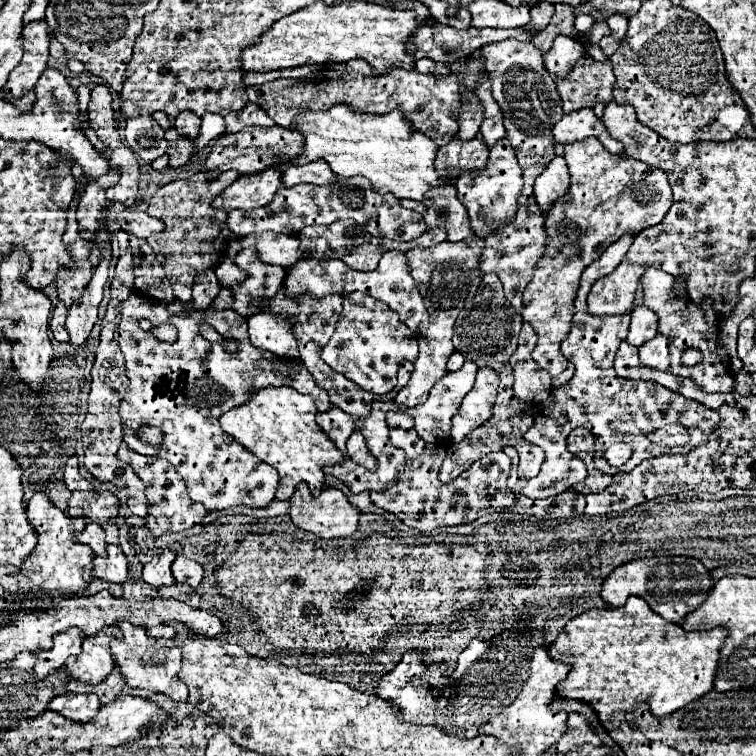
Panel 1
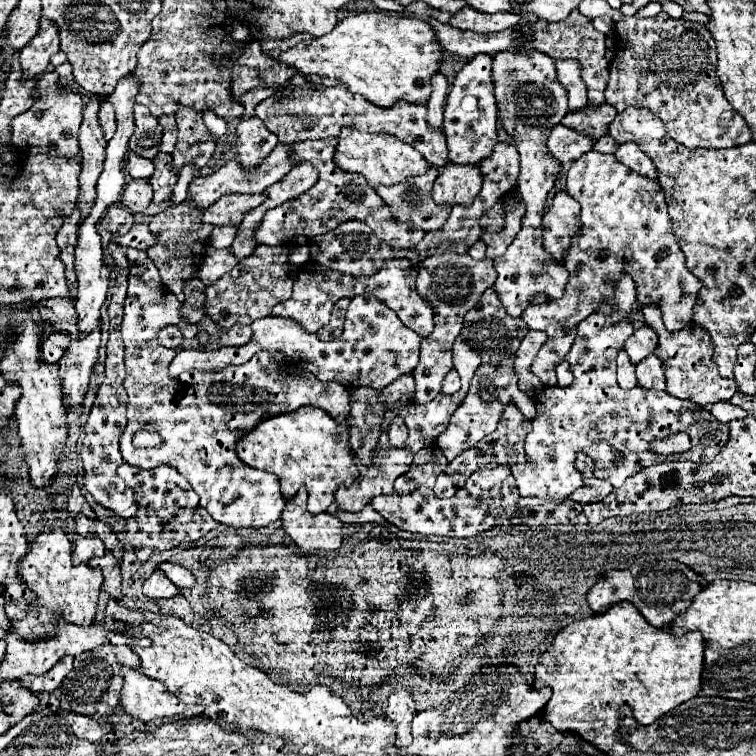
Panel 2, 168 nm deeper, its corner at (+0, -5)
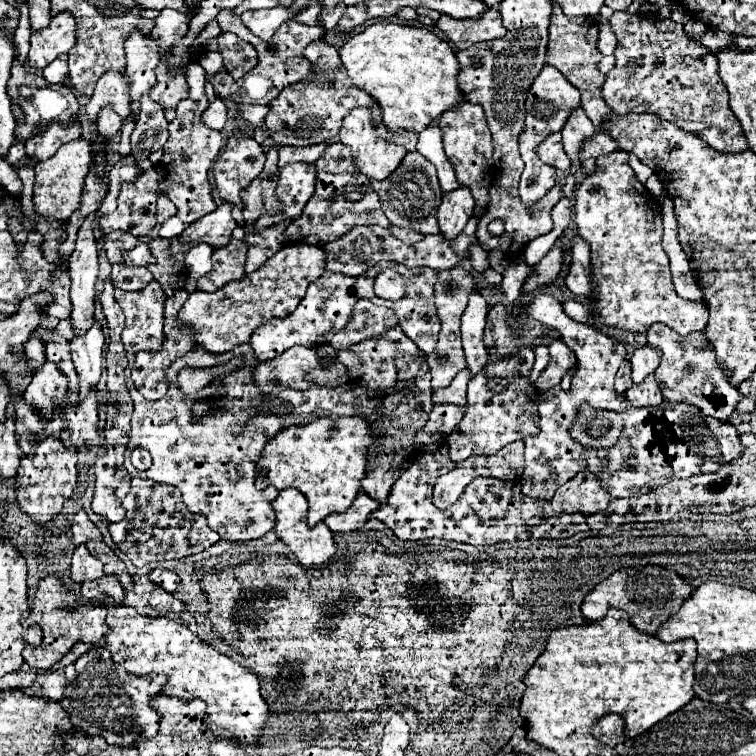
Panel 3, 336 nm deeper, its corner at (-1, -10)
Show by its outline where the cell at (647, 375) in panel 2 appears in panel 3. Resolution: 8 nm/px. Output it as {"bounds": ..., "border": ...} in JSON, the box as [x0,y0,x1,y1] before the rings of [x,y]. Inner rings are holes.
{"bounds":[624,374,664,406],"border":[[[654,374],[646,376],[642,384],[634,384],[630,390],[626,390],[624,396],[632,402],[632,406],[658,406],[664,400],[654,380]]]}

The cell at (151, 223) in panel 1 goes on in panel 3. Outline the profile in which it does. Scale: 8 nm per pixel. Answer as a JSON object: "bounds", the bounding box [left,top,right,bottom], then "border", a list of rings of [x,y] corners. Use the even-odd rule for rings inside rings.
{"bounds":[122,242,156,266],"border":[[[140,242],[140,244],[134,246],[132,250],[122,252],[122,258],[124,258],[124,262],[126,262],[128,266],[148,266],[148,264],[152,264],[152,262],[156,260],[146,242]]]}

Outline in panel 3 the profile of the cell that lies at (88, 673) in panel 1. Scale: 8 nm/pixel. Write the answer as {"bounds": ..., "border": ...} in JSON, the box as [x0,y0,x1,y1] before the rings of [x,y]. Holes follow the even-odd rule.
{"bounds":[62,646,164,746],"border":[[[98,646],[76,660],[76,678],[64,688],[62,708],[70,716],[74,728],[88,736],[104,736],[108,744],[130,746],[140,736],[152,738],[158,732],[158,714],[150,708],[150,696],[162,692],[164,676],[136,676],[112,662],[112,654]]]}

